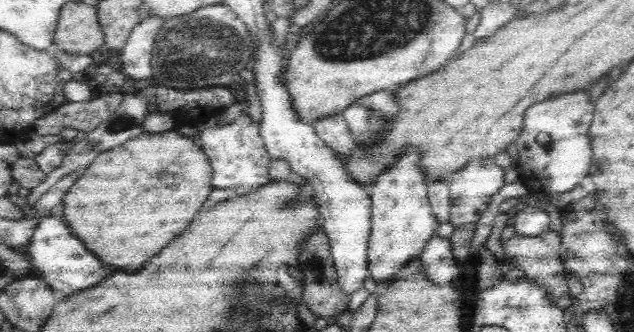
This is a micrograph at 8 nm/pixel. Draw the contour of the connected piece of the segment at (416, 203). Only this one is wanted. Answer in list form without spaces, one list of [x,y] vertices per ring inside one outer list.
[[[407,154],[375,182],[371,202],[371,232],[366,252],[368,276],[375,284],[383,284],[400,277],[401,270],[420,256],[439,228],[428,201],[423,174],[417,166],[417,154]]]

